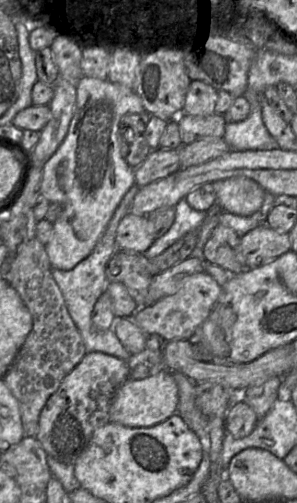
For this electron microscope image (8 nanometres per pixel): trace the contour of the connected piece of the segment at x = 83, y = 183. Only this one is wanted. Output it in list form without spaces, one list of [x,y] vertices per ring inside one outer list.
[[[87,76],[77,82],[76,105],[67,135],[44,164],[40,185],[40,193],[51,203],[58,203],[62,207],[61,214],[53,223],[51,237],[45,245],[52,268],[71,270],[93,251],[122,198],[135,184],[134,169],[123,159],[117,140],[121,118],[131,113],[147,113],[140,97],[132,89]]]

